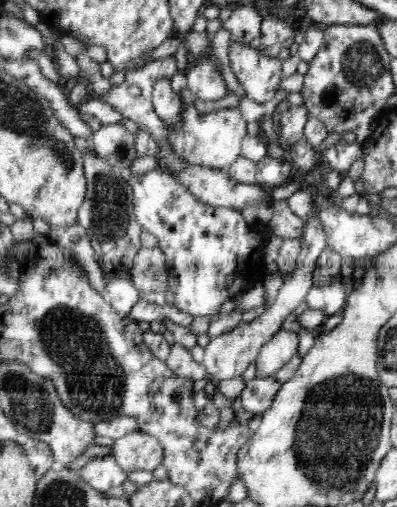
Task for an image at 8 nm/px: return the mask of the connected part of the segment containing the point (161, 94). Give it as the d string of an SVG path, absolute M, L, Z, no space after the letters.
M170 77L160 78L155 83L152 91L152 102L155 113L166 125L173 125L173 123L181 121L183 100L181 100L179 94L173 92Z

